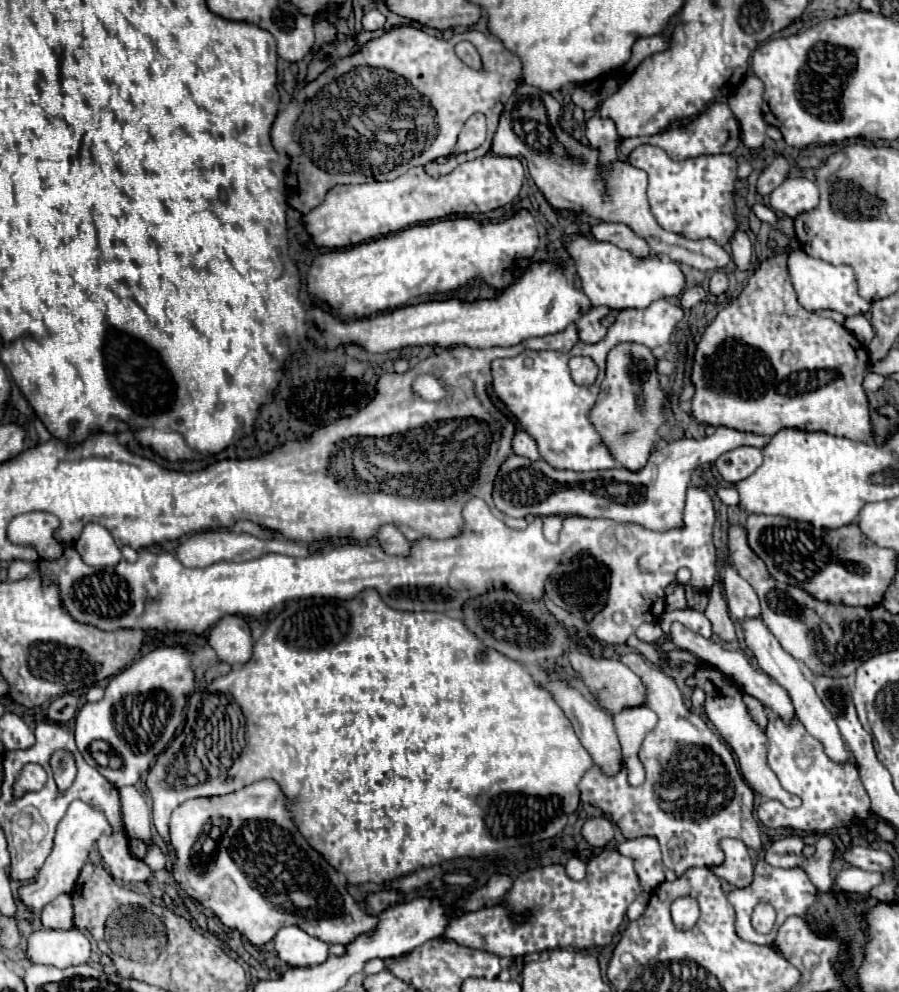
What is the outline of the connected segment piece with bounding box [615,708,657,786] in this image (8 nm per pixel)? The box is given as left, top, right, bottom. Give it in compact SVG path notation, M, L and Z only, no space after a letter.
M627 708L615 716L615 730L623 748L623 762L627 764L628 782L637 786L645 780L645 770L637 758L645 734L655 728L657 714L649 708Z

